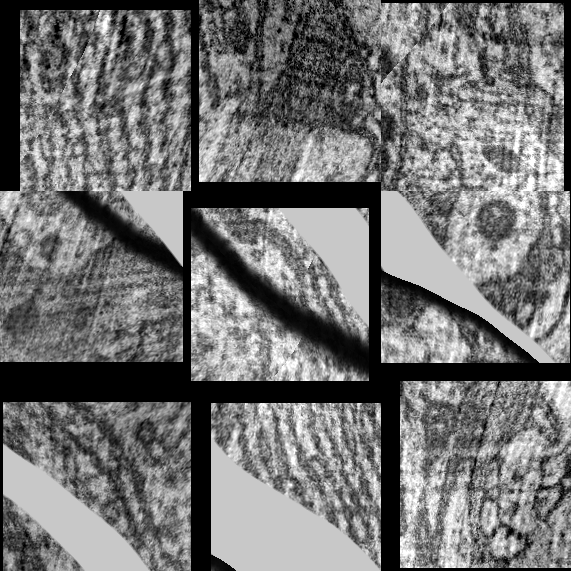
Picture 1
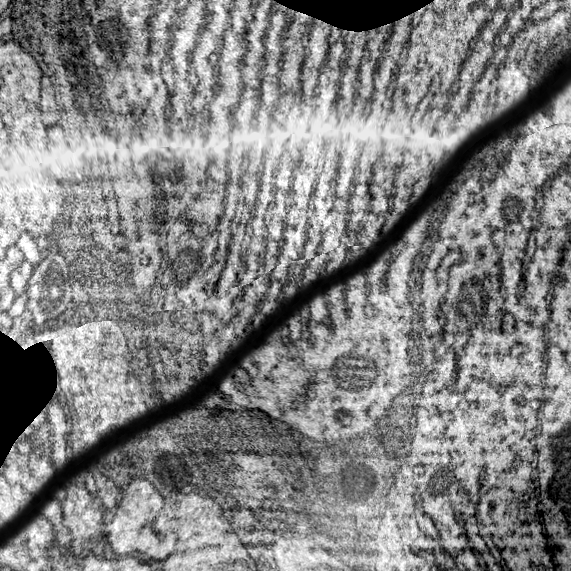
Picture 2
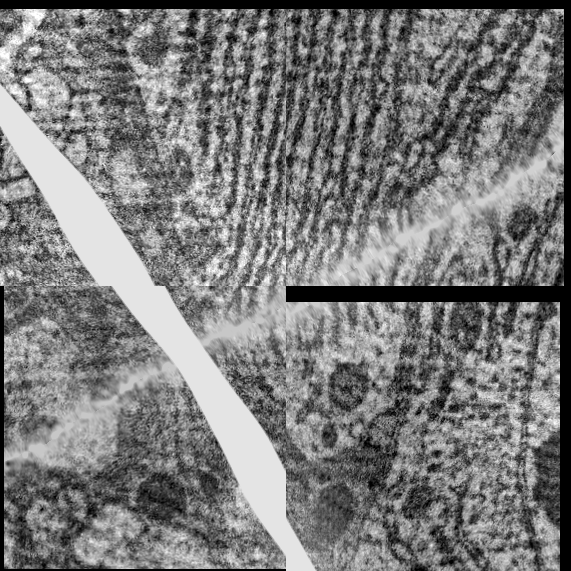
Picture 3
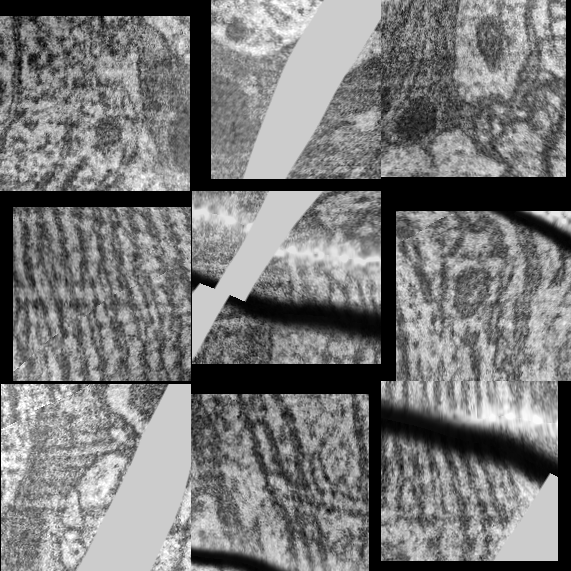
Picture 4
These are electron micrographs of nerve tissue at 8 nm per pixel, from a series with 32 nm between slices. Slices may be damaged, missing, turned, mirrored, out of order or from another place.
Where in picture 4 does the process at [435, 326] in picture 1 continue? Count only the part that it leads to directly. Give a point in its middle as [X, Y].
[465, 168]

